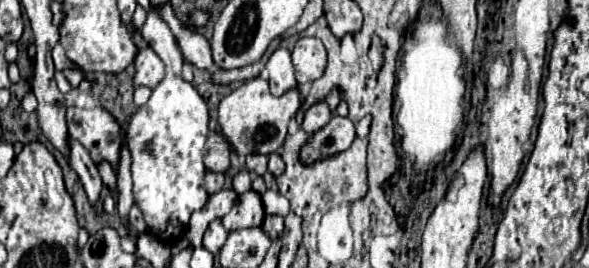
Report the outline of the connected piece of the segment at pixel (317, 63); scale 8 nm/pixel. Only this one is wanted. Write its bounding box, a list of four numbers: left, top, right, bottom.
[292,36,326,84]

